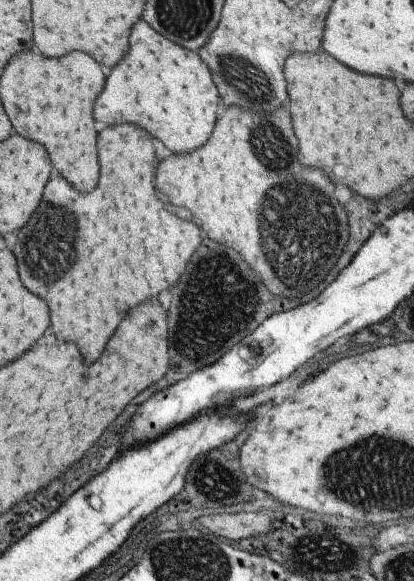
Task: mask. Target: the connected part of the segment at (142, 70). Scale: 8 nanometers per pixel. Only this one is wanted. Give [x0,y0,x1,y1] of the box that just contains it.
[95,22,219,154]

